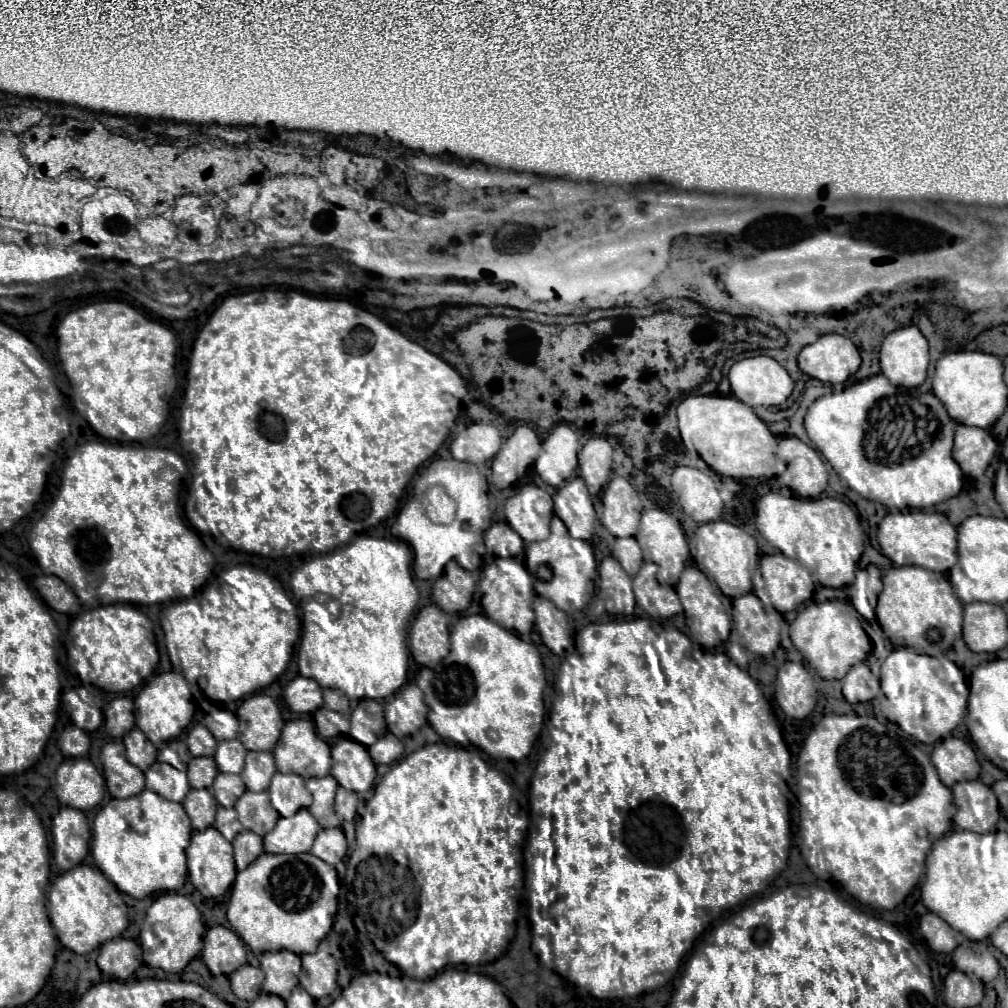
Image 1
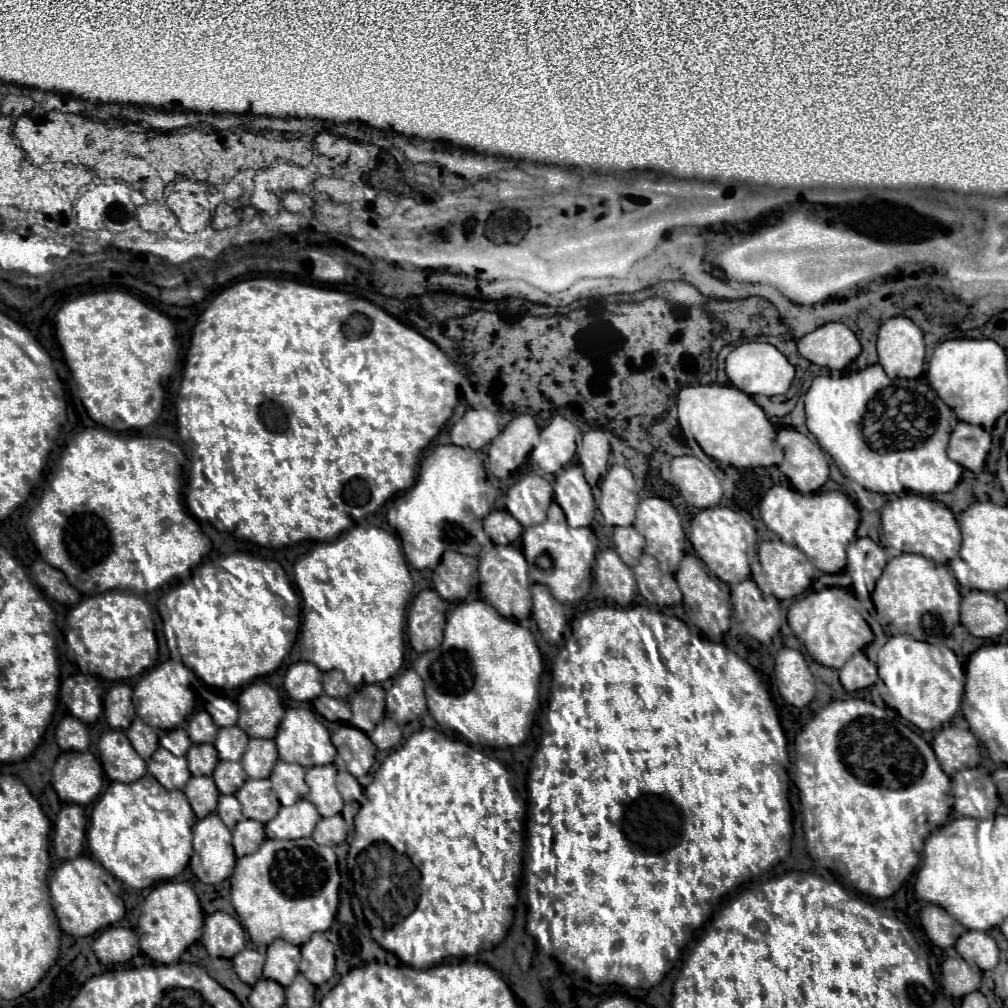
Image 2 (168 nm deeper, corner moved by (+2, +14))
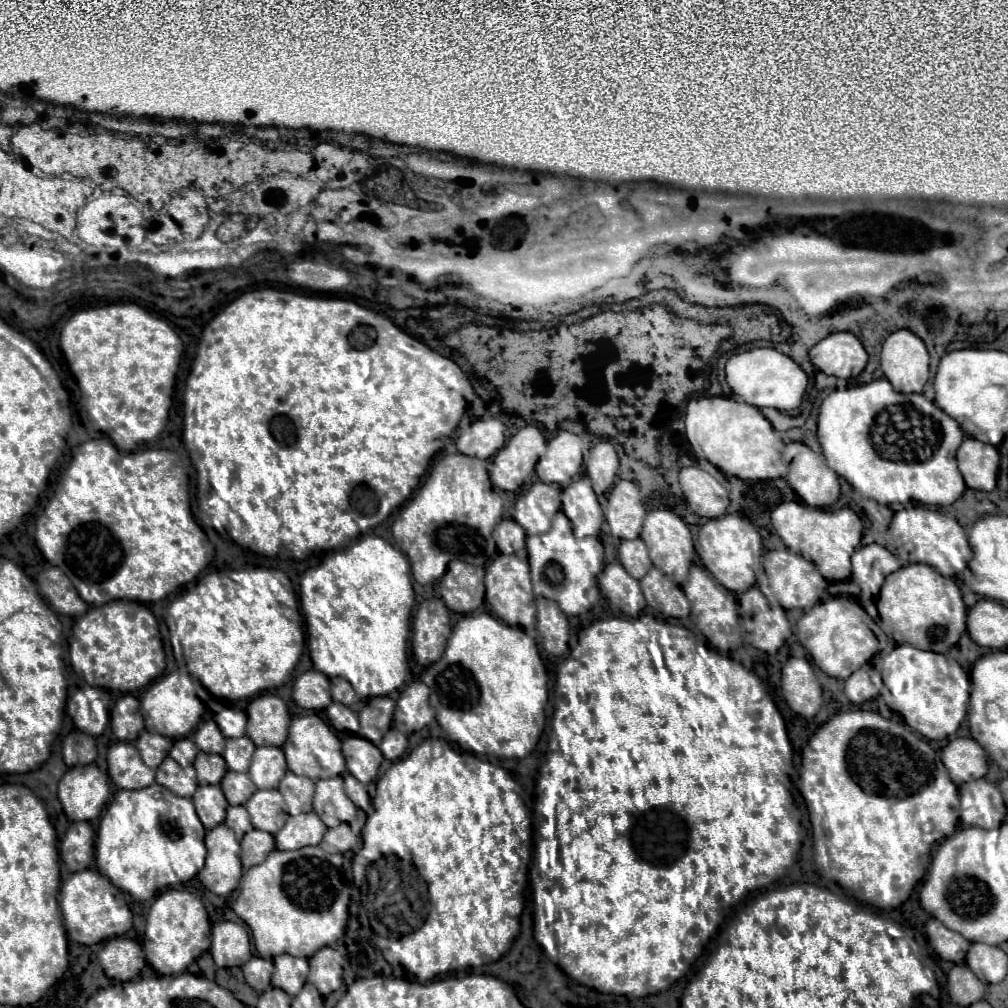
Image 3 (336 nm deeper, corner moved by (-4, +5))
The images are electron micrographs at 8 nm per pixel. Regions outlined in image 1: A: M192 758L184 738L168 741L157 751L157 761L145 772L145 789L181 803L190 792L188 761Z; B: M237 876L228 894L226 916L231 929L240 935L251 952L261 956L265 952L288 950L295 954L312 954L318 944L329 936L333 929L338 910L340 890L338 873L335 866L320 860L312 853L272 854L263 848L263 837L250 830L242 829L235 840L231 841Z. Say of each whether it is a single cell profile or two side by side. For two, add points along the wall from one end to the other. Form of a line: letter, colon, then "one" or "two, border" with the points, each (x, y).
A: two, border (157, 761), (169, 763), (178, 769), (186, 771)
B: two, border (265, 851), (243, 869), (237, 871)

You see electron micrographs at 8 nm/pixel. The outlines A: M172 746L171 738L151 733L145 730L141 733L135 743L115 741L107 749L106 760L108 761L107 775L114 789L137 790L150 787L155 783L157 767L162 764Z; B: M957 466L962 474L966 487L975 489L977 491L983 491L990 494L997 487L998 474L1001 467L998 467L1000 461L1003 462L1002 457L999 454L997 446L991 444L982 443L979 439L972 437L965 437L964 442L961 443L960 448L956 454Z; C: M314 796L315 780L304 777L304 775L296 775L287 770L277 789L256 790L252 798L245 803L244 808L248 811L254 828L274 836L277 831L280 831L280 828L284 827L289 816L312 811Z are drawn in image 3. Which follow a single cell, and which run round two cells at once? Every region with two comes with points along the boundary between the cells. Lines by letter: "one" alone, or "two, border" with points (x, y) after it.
A: two, border (134, 743), (143, 762), (154, 770)
B: one
C: two, border (278, 788), (277, 790), (284, 801), (286, 812), (289, 815)

